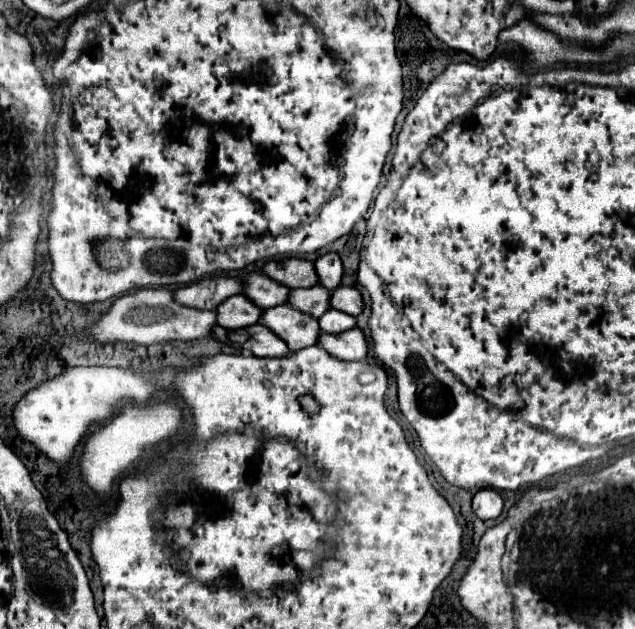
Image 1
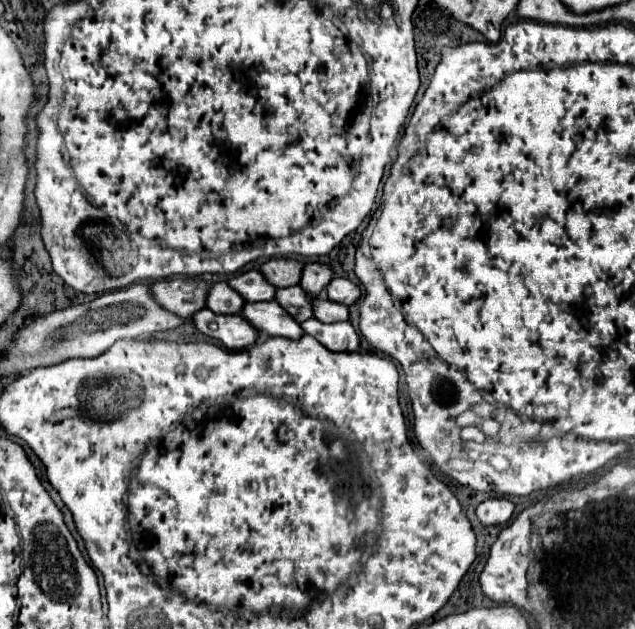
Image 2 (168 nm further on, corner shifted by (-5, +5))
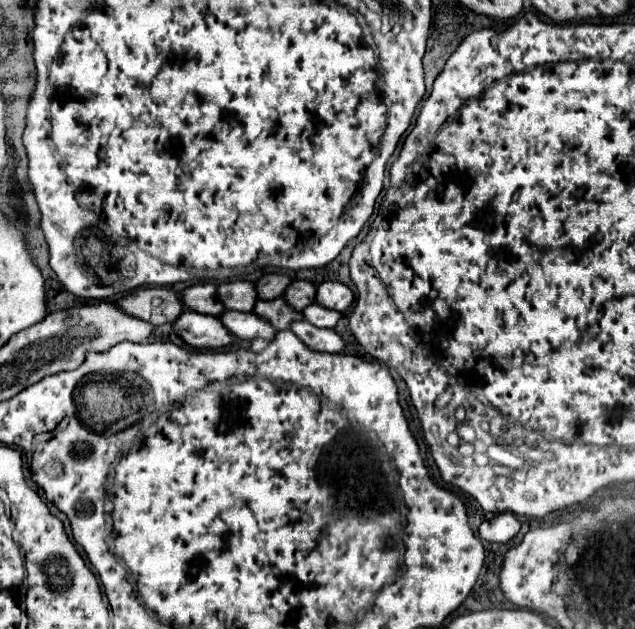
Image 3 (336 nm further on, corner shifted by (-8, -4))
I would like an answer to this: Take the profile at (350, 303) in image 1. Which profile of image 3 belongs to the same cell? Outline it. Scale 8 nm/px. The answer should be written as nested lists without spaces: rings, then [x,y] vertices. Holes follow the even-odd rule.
[[[324,281],[316,287],[316,303],[326,307],[326,309],[334,309],[334,311],[346,311],[352,303],[354,295],[352,291],[340,283],[340,281]]]

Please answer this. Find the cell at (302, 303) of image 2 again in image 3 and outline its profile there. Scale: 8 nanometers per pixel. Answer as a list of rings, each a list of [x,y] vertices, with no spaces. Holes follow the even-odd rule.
[[[282,297],[272,299],[272,301],[256,301],[252,313],[254,313],[254,315],[260,315],[264,321],[268,321],[276,331],[288,329],[292,321],[302,319],[302,313],[290,309],[290,307],[284,303]]]

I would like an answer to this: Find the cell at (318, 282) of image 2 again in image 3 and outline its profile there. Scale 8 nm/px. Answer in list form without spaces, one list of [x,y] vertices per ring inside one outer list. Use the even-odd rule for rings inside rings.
[[[292,281],[292,283],[286,287],[282,299],[284,299],[294,311],[302,311],[306,305],[314,303],[314,295],[316,295],[314,283],[310,283],[310,281]]]

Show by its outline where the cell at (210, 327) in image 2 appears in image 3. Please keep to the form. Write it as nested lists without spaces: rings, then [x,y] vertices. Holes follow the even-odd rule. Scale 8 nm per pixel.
[[[184,311],[172,323],[176,335],[194,349],[220,349],[232,343],[232,335],[220,325],[218,317]]]

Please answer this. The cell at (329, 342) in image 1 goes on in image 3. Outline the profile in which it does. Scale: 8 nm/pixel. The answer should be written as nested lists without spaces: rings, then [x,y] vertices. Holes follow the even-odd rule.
[[[296,321],[290,325],[290,331],[312,351],[326,351],[326,353],[340,353],[344,349],[342,337],[332,329],[318,329],[308,321]]]

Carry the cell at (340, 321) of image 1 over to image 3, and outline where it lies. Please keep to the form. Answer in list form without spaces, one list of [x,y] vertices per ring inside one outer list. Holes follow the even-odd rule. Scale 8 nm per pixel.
[[[312,303],[310,307],[306,307],[306,309],[302,311],[302,315],[304,315],[304,319],[306,319],[308,323],[312,323],[312,325],[316,325],[316,327],[328,327],[328,329],[332,329],[332,327],[338,323],[338,319],[342,317],[338,311],[320,307],[318,303]]]

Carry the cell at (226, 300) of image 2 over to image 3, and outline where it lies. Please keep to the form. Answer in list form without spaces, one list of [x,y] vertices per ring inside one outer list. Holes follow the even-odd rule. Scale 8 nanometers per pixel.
[[[196,283],[186,287],[180,293],[180,301],[186,309],[204,315],[218,317],[224,311],[222,303],[216,299],[216,287],[212,283]]]

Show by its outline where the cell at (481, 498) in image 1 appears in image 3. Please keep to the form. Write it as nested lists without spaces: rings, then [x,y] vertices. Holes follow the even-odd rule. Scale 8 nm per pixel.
[[[500,513],[490,521],[484,521],[478,529],[480,537],[490,543],[508,543],[520,531],[520,521],[512,513]]]

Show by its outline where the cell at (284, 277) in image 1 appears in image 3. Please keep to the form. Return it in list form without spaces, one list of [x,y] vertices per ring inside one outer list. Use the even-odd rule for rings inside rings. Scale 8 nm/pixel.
[[[268,273],[264,277],[260,277],[254,287],[258,293],[258,299],[276,299],[284,293],[284,289],[288,287],[290,277],[282,275],[282,273]]]

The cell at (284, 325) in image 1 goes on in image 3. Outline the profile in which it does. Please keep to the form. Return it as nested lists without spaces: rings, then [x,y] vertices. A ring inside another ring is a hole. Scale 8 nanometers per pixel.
[[[224,311],[220,317],[220,323],[228,329],[230,335],[234,335],[236,339],[256,339],[262,337],[266,341],[270,341],[276,333],[272,331],[270,323],[264,323],[264,319],[252,315],[252,313],[240,313],[240,311]]]

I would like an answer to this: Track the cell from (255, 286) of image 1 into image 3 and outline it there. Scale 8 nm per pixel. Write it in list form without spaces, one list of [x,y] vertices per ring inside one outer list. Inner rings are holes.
[[[230,281],[218,285],[218,299],[226,309],[252,311],[256,303],[256,291],[250,281]]]

